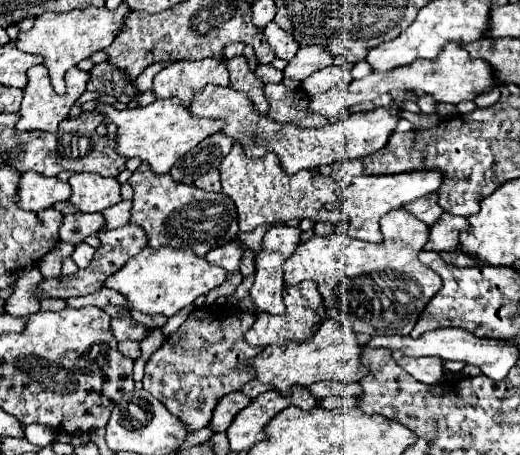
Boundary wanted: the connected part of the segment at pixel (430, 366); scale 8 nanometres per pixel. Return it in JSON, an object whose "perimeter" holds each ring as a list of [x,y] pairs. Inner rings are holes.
{"perimeter":[[[396,357],[398,365],[406,369],[416,381],[436,385],[444,375],[444,361],[440,357]]]}

